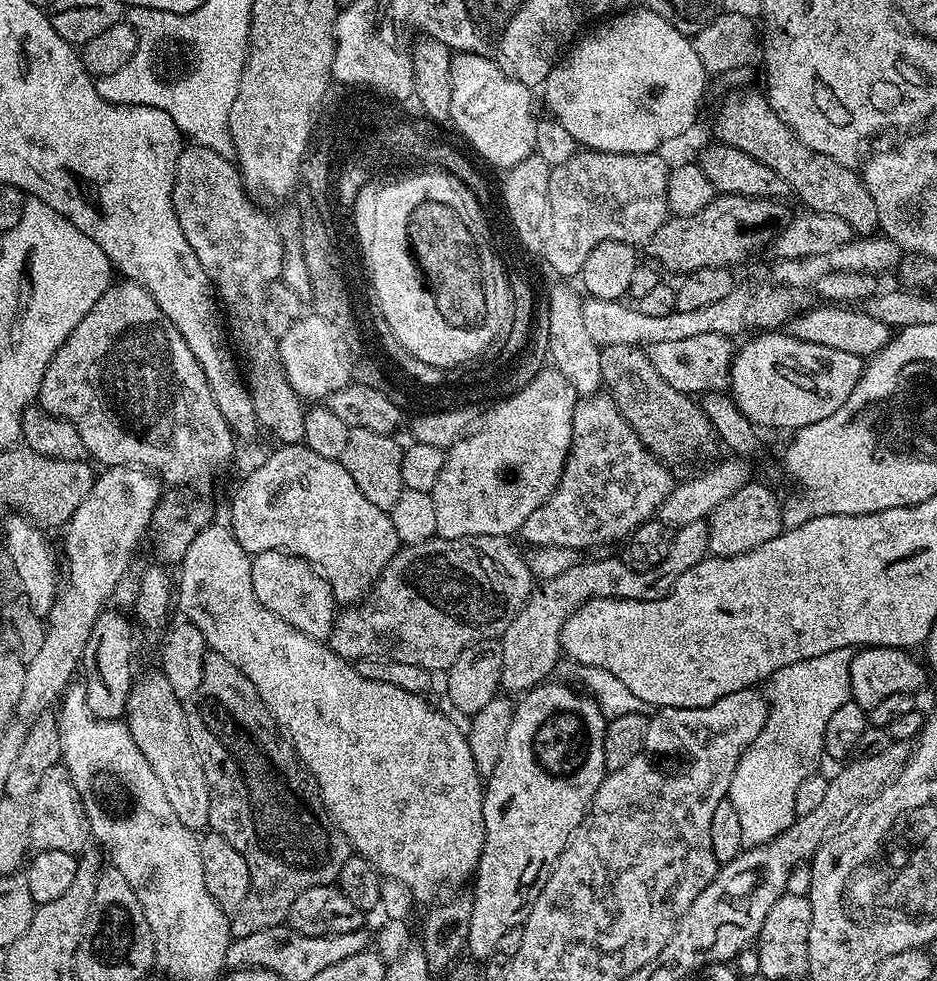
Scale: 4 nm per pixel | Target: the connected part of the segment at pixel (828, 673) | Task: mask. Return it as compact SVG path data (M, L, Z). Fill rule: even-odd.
M853 649L830 650L818 658L782 666L766 681L768 717L758 738L740 755L734 778L730 782L727 799L734 806L742 825L742 842L745 848L778 838L794 821L794 794L807 776L813 775L825 759L824 739L826 726L838 706L852 699L850 662Z

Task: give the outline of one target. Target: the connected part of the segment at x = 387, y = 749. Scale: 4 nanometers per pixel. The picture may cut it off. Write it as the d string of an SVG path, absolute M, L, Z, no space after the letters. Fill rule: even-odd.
M213 522L207 528L203 528L198 534L198 538L194 538L194 542L190 542L190 550L186 550L186 554L178 565L178 571L180 571L180 580L178 576L178 608L184 611L183 619L194 625L204 635L205 645L215 655L226 658L226 662L238 666L238 670L242 670L242 674L246 674L246 678L250 678L250 682L254 682L254 690L258 690L262 702L266 702L266 706L272 712L272 717L276 719L277 724L291 740L292 747L295 748L301 764L307 768L308 775L316 781L325 808L332 815L332 820L340 827L344 836L347 837L355 855L365 856L377 872L384 876L405 880L417 901L428 899L431 901L437 895L435 892L447 880L456 884L459 880L466 879L467 876L469 879L475 873L484 849L484 818L482 816L484 784L480 772L474 766L474 754L470 754L465 729L461 725L459 728L446 713L431 708L424 701L423 695L407 692L398 686L374 682L370 678L362 678L362 674L358 674L349 661L343 660L337 652L333 652L324 640L314 640L312 637L294 630L294 626L282 622L282 618L278 618L278 614L266 610L266 606L262 606L262 602L256 600L254 582L250 582L251 569L252 556L240 545L238 538L234 538L231 527L224 525L223 528L219 522Z

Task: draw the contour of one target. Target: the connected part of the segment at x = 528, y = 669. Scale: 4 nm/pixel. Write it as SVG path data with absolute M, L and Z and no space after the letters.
M705 519L687 523L673 533L670 554L662 558L662 562L653 568L634 570L627 559L616 556L604 556L601 560L581 559L579 564L570 566L566 574L558 574L558 578L541 580L533 587L530 598L522 610L518 610L518 618L506 626L504 635L499 637L502 646L502 678L500 687L505 693L523 694L531 692L537 684L543 684L562 660L560 651L560 635L562 626L586 602L598 598L614 598L615 600L657 600L667 594L674 582L691 566L707 557L709 546L709 528Z

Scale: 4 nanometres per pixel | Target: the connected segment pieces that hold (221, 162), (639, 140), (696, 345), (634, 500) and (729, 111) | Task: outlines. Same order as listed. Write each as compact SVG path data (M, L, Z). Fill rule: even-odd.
M192 144L181 151L172 195L174 214L178 214L178 226L182 226L182 234L186 234L186 242L190 242L194 254L198 254L198 262L202 262L202 270L206 270L219 303L222 305L231 343L242 357L242 364L246 369L246 383L254 402L257 425L263 431L265 428L274 439L280 440L276 442L281 445L299 444L304 438L306 404L292 389L282 370L278 338L270 334L270 330L266 330L266 306L270 303L266 293L273 282L281 279L284 271L282 238L280 231L276 228L275 219L271 215L268 217L264 213L267 211L257 206L252 197L248 195L239 167L229 157L228 161L224 155L223 151L215 152L204 148L201 144Z
M643 6L629 7L627 10L617 11L615 14L609 15L603 22L597 23L593 28L596 29L589 36L581 35L567 49L566 55L557 60L556 65L552 67L550 74L544 79L542 85L544 100L548 103L549 110L552 111L549 113L555 120L562 122L562 126L566 126L566 130L570 130L570 134L574 134L577 145L594 152L647 154L648 152L663 149L663 144L668 144L671 140L678 139L683 132L690 131L692 123L696 120L696 115L700 112L700 103L704 100L704 87L707 86L708 80L710 80L710 73L704 68L702 60L695 53L693 41L689 37L682 35L678 30L674 30L674 26L670 26L670 22L666 22L666 18L654 14L654 10Z
M694 334L694 338L682 338L679 342L654 342L646 351L654 370L674 386L674 390L689 394L723 392L729 387L732 374L734 344L722 334Z
M593 394L577 399L572 415L572 445L568 454L570 458L562 470L558 486L520 527L519 539L524 539L532 548L566 546L585 550L608 544L611 540L623 541L631 536L643 520L659 513L674 487L673 469L657 460L644 447L636 431L620 417L618 406L607 394Z
M744 88L741 92L730 93L716 112L712 132L719 143L740 148L750 154L750 158L758 158L762 166L770 166L770 170L774 170L774 174L786 182L789 193L793 197L800 196L805 209L842 218L842 222L849 224L853 233L861 237L873 235L879 229L878 206L874 198L870 198L870 190L866 190L861 173L855 167L838 162L826 154L818 154L818 150L810 150L810 146L799 140L790 126L786 126L786 122L774 114L763 91Z

